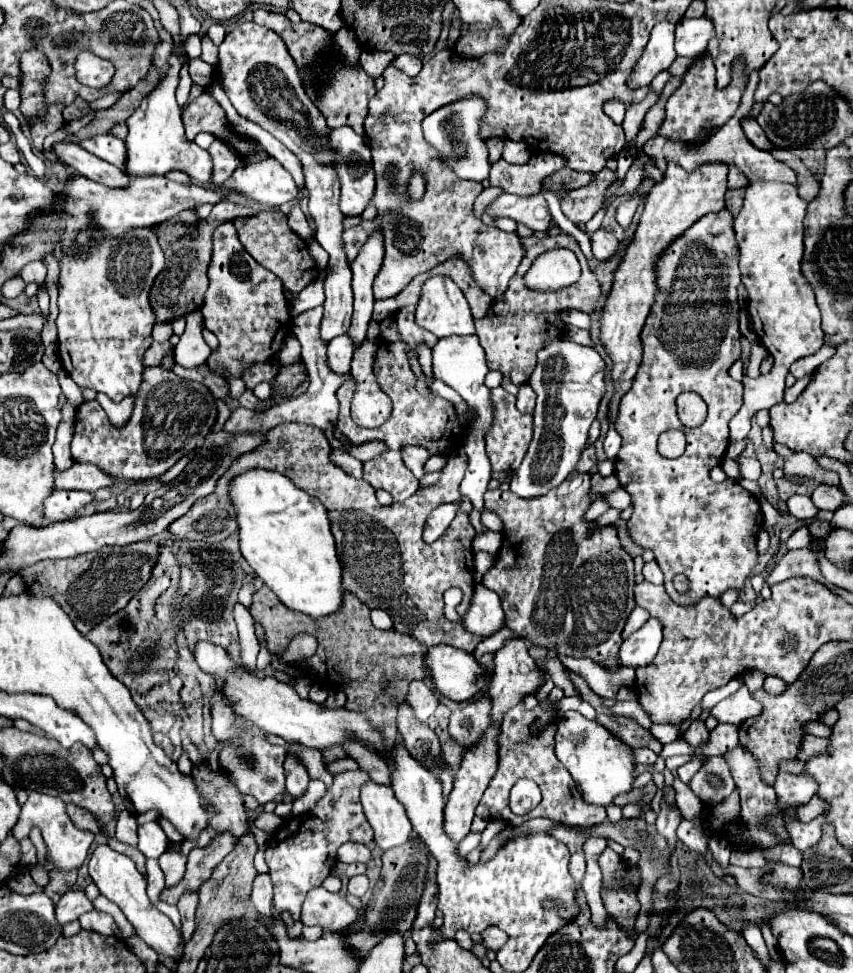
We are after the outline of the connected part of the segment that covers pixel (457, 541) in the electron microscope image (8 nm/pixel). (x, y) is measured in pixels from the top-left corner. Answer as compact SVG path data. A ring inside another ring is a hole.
M282 423L266 433L266 441L256 451L238 457L230 465L230 471L226 471L224 477L218 479L214 493L196 501L190 511L184 517L178 517L178 521L174 521L172 529L168 531L180 539L198 539L206 543L226 539L238 529L234 507L228 501L230 479L252 467L280 471L290 477L300 489L318 497L326 505L330 523L334 525L344 589L352 591L370 609L384 609L392 617L396 631L406 633L428 647L446 643L472 653L480 637L466 633L460 623L452 623L446 619L442 595L450 587L460 587L464 597L456 611L462 615L468 609L474 593L472 539L476 531L470 525L468 517L458 510L449 529L436 543L426 545L422 539L422 529L428 515L438 505L456 503L460 499L458 485L464 479L466 465L466 453L462 453L462 449L456 449L450 453L450 461L446 463L442 479L436 485L420 487L410 499L402 503L380 505L376 501L374 489L368 483L350 477L332 463L332 447L322 429L304 423Z

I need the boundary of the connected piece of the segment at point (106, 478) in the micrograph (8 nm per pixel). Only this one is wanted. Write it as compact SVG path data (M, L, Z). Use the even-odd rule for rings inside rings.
M75 462L69 469L58 473L54 467L54 487L56 489L78 489L94 493L100 487L112 485L114 479L95 465Z

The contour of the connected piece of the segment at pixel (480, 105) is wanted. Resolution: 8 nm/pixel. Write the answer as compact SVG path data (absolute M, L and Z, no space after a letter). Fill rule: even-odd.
M470 95L462 101L454 101L450 105L440 107L438 111L430 113L422 121L422 131L426 141L440 153L440 159L446 167L450 167L460 179L472 179L482 183L488 179L490 173L490 161L488 161L488 147L480 137L480 127L482 127L482 117L486 113L486 101L482 101L478 95ZM452 125L458 131L458 141L454 143L452 135Z

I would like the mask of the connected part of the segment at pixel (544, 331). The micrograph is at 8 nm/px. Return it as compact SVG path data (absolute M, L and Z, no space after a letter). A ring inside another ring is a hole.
M560 233L558 237L540 237L540 235L532 235L532 237L520 237L520 243L526 251L524 259L520 261L518 267L518 275L510 281L508 289L504 291L500 301L492 301L492 305L488 307L488 313L482 319L476 319L476 335L480 339L480 345L486 351L486 359L488 359L488 367L490 369L498 369L502 371L514 385L522 385L530 379L530 373L534 371L536 365L536 353L542 349L542 345L546 345L546 341L550 341L550 337L562 337L564 329L562 325L556 325L556 329L550 329L550 321L548 321L548 313L556 313L556 319L562 319L560 313L564 309L578 309L578 311L586 311L586 313L594 313L602 295L600 289L600 281L596 279L596 273L590 269L586 257L580 251L578 239L574 235L568 233ZM556 247L566 247L570 251L576 253L580 265L582 265L582 275L580 281L554 291L554 293L536 293L530 291L524 281L522 275L528 271L530 263L534 257L540 255L540 251L548 251L548 249L556 249Z

